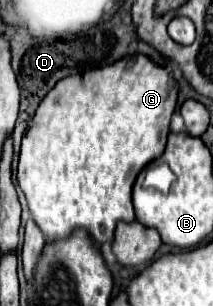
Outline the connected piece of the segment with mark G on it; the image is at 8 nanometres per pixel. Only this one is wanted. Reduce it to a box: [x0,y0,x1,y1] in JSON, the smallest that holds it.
[17,54,179,244]

